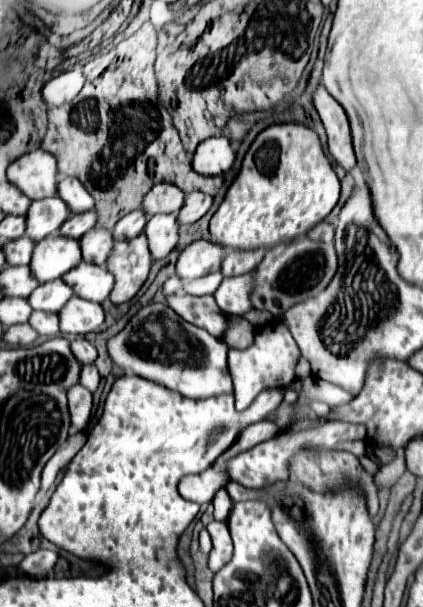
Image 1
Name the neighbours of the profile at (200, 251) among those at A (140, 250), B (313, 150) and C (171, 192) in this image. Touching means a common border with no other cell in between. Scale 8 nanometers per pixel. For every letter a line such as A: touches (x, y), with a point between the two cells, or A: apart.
A: apart
B: touches (218, 244)
C: apart

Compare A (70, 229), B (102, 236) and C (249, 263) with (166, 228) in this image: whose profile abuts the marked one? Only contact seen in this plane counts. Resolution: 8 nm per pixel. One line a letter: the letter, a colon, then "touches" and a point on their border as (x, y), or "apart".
A: apart
B: apart
C: apart

